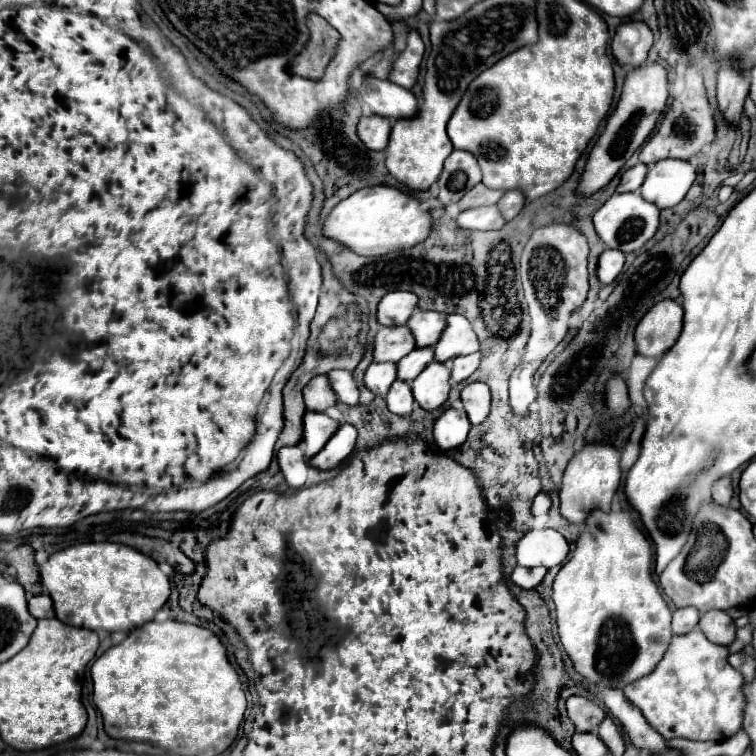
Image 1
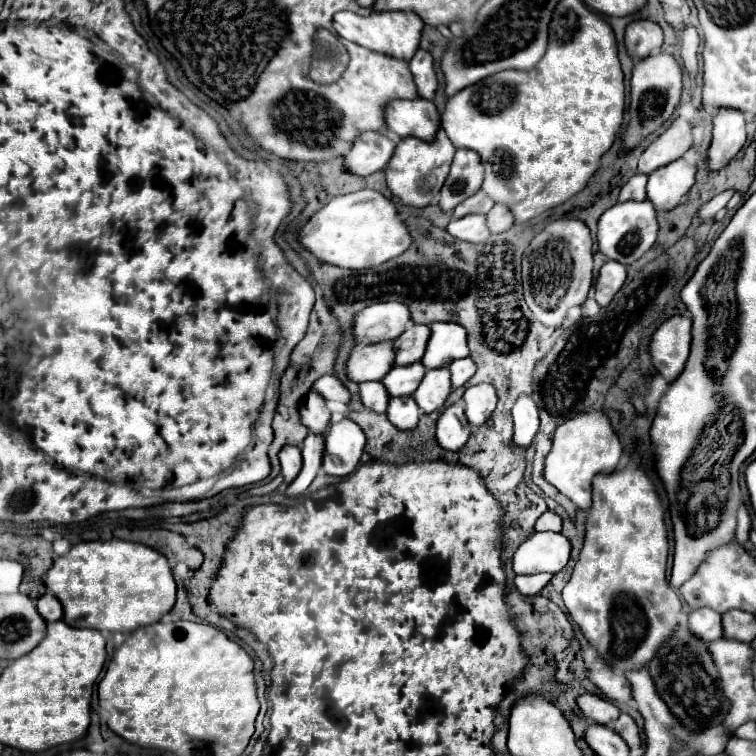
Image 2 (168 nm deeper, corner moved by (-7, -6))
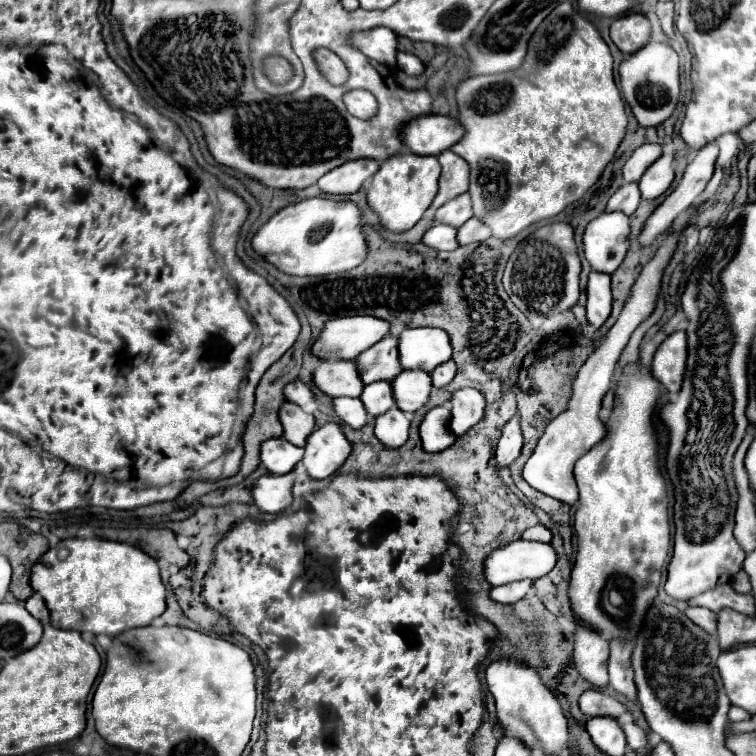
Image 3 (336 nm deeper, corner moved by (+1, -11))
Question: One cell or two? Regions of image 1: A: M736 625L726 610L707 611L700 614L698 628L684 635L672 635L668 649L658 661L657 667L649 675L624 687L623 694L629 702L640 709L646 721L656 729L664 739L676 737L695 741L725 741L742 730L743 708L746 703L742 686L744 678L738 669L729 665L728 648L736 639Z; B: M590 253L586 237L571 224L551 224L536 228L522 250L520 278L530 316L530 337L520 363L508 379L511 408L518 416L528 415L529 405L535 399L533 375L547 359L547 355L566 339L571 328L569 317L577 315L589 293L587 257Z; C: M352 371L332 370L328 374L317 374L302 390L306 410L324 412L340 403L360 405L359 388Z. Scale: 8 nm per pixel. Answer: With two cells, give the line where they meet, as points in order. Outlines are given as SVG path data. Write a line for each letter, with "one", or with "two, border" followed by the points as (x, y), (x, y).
A: two, border (698, 627), (709, 640), (726, 646)
B: one
C: two, border (328, 374), (329, 386), (339, 402)

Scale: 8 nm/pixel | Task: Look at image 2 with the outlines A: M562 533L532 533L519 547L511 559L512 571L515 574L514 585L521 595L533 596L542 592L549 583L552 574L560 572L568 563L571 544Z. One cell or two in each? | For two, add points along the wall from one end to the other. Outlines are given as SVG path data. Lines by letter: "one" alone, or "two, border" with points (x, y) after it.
A: two, border (551, 574), (541, 571), (515, 576)

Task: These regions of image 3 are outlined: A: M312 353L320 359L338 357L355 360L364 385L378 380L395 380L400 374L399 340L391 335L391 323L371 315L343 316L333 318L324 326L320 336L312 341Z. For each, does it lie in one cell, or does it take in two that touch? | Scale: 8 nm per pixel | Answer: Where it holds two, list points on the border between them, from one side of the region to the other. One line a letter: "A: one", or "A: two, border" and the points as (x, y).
A: two, border (390, 335), (387, 334), (382, 339), (373, 343), (354, 359)

